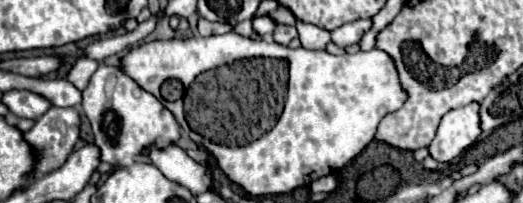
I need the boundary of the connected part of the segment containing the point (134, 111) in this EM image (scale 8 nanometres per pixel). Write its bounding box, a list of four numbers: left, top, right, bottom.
[82,64,180,164]

